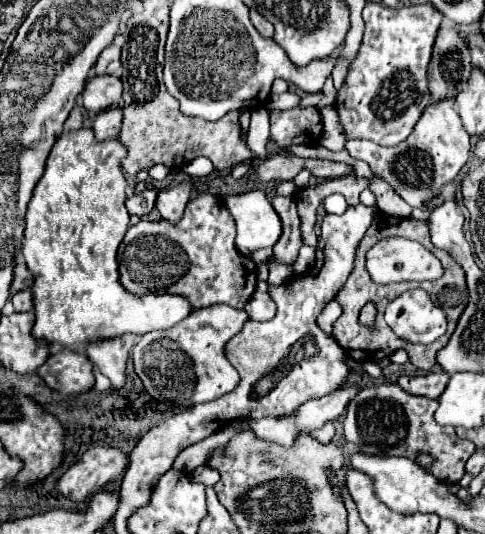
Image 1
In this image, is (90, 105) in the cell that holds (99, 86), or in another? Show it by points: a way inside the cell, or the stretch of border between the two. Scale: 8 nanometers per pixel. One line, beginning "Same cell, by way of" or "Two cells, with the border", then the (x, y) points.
Same cell, by way of (97, 96)

